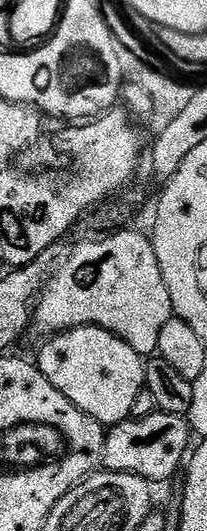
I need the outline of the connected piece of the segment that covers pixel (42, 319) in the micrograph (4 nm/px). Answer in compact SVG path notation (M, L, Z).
M119 230L109 234L103 234L97 238L87 239L82 245L67 258L66 261L57 265L56 271L51 276L50 281L46 283L42 290L42 295L38 297L32 309L32 328L38 332L43 332L43 337L49 338L60 332L67 332L73 328L103 328L108 330L114 336L119 336L124 342L128 342L128 346L132 346L132 350L136 350L143 358L150 358L158 351L158 343L160 342L160 330L164 330L164 325L168 323L174 316L174 307L172 306L172 298L168 298L168 286L164 286L164 274L160 274L160 262L156 262L156 250L154 249L154 241L149 235L146 236L142 232L126 232L130 230Z

